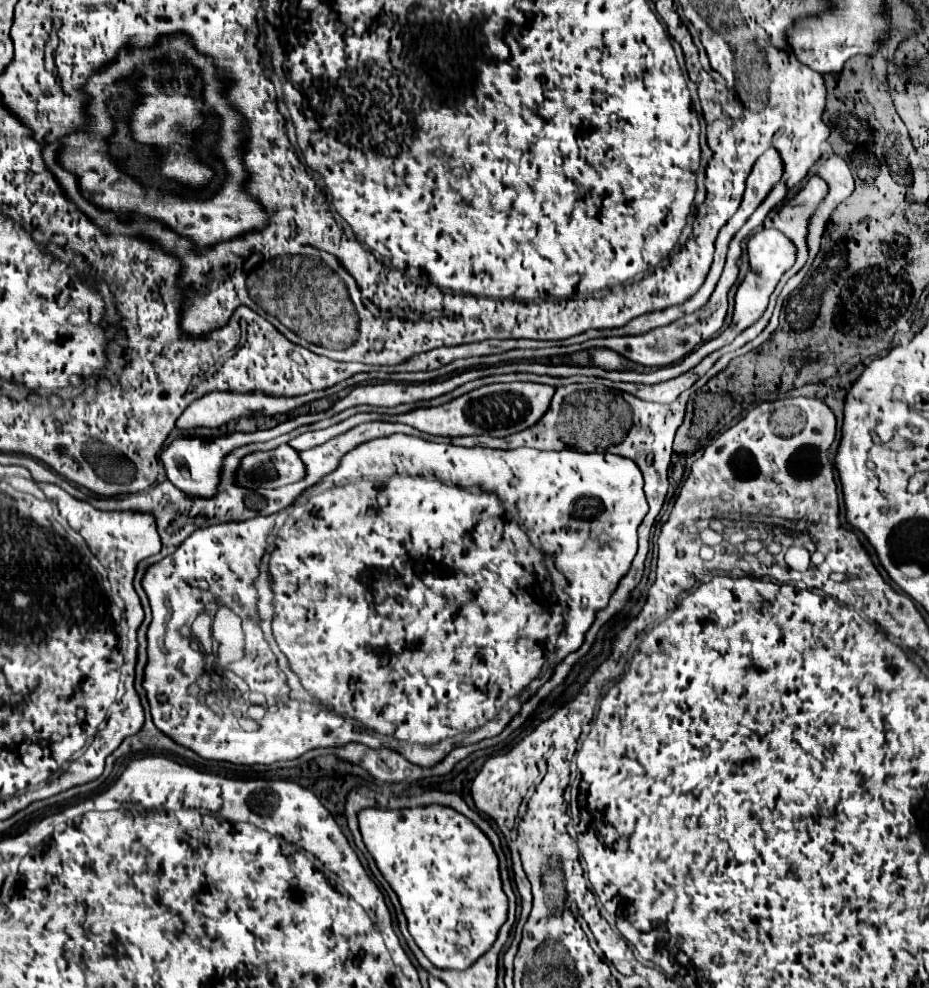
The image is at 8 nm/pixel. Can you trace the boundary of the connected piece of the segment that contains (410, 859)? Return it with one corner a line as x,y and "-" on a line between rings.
424,806
424,808
408,808
408,810
376,810
376,808
362,810
358,814
358,822
360,822
360,832
364,838
364,844
366,844
368,852
372,854
372,858
376,860
376,866
382,872
382,876
388,880
392,890
398,894
402,910
408,918
408,930
410,930
414,942
418,944
418,948
424,952
424,956
438,968
448,968
448,970
470,968
492,946
500,926
506,922
506,912
508,912
508,902
506,902
506,894
502,892
502,882
500,882
500,872
498,872
498,858
496,858
496,852
494,852
490,840
468,818
464,818
462,814
458,814
456,810
446,808
446,806

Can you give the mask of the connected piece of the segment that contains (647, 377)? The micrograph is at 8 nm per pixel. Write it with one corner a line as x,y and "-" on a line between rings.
764,228
764,230
760,230
760,232
756,232
756,234
752,234
750,236
750,240
748,240
748,244
746,244
746,248
748,248
748,262
750,262
750,272
744,276
744,280
738,284
738,290
736,290
736,298
734,298
734,318
732,318
732,324
720,334
720,336
716,336
716,338
712,338
710,342
704,342
700,348
696,348
696,350
692,350
686,358
682,358
682,362
678,362
678,364
674,364
674,366
666,366
666,368
662,368
662,370
654,370
654,372
628,372
628,370
606,370
606,374
604,374
604,378
608,378
608,380
616,380
616,382
666,382
666,380
670,380
670,378
676,378
676,376
680,376
680,374
684,374
684,372
688,372
690,368
694,368
704,356
708,356
710,352
714,352
714,350
718,350
718,348
722,348
722,346
726,346
726,344
730,344
744,328
748,328
750,324
754,324
760,316
762,316
762,312
766,310
766,306
768,306
768,298
770,298
770,294
774,292
774,288
776,288
776,284
778,284
778,280
780,280
780,276
794,264
794,254
796,254
796,250
794,250
794,244
782,234
782,232
778,232
776,228

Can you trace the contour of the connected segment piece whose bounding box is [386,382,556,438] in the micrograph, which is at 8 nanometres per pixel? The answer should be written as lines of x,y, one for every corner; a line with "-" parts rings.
512,382
512,384
488,384
476,388
464,396
458,396
442,406
434,408
416,408
406,414
398,414
398,418
386,418
390,422
408,424
420,432
434,436
472,436
472,434
488,434
488,436
510,436
534,426
542,414
546,414
550,406
550,398
554,396
552,386
534,384
534,382

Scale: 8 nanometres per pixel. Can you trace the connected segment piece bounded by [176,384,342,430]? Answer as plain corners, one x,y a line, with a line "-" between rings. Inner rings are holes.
336,384
336,386
330,386
326,390
314,390
310,394
300,394
298,398
274,398
270,394
262,394
262,390
254,390
254,394
238,394
238,392
210,392
210,394
204,394
202,398
194,400
184,412
182,416
178,418
176,426
178,428
218,428
222,424
226,424
228,420
234,420
234,418
240,418
240,416
252,416
256,412
260,412
265,416
275,416
280,414
286,414
286,412
292,412
294,408
306,404
306,402
312,402
312,400
318,400
318,398
324,398
324,396
330,396
334,394
342,384

